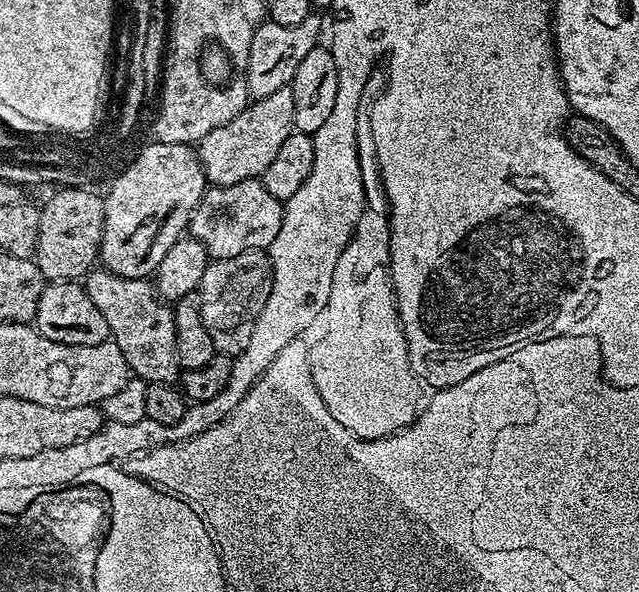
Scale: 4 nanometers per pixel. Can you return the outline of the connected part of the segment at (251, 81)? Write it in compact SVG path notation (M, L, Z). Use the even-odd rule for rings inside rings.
M319 15L307 16L298 26L278 26L278 22L265 19L265 24L257 23L252 29L252 41L246 59L247 93L252 100L264 100L266 94L274 94L274 90L282 90L291 85L294 70L298 70L302 58L310 54L318 46L316 40L320 36Z

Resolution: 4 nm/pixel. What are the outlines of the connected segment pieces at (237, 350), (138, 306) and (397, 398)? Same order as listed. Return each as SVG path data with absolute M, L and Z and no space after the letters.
M263 248L246 250L242 254L234 254L234 258L208 263L198 291L202 298L202 323L214 342L217 354L234 357L246 350L254 322L258 322L258 314L262 314L262 306L266 306L271 289L272 257Z
M93 270L86 277L90 302L106 318L109 337L122 350L129 369L148 384L176 384L182 369L174 338L172 308L161 300L147 279L122 278L112 272Z
M365 210L336 263L328 305L302 337L310 358L310 374L314 378L314 386L318 386L318 394L322 394L322 402L326 402L326 410L330 410L334 419L360 440L377 440L400 432L415 422L422 407L422 384L411 370L400 312L396 309L396 293L390 271L391 251L389 217L382 212Z

